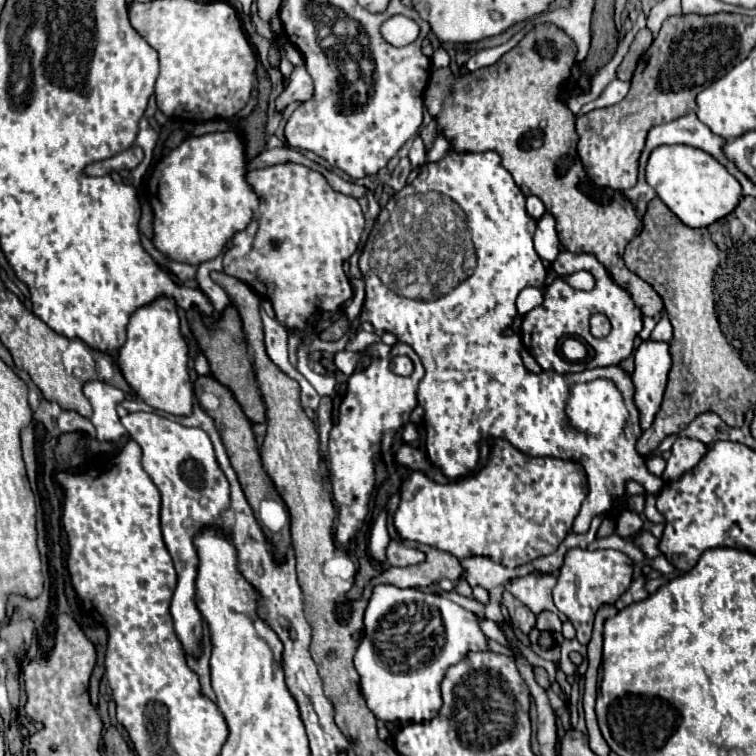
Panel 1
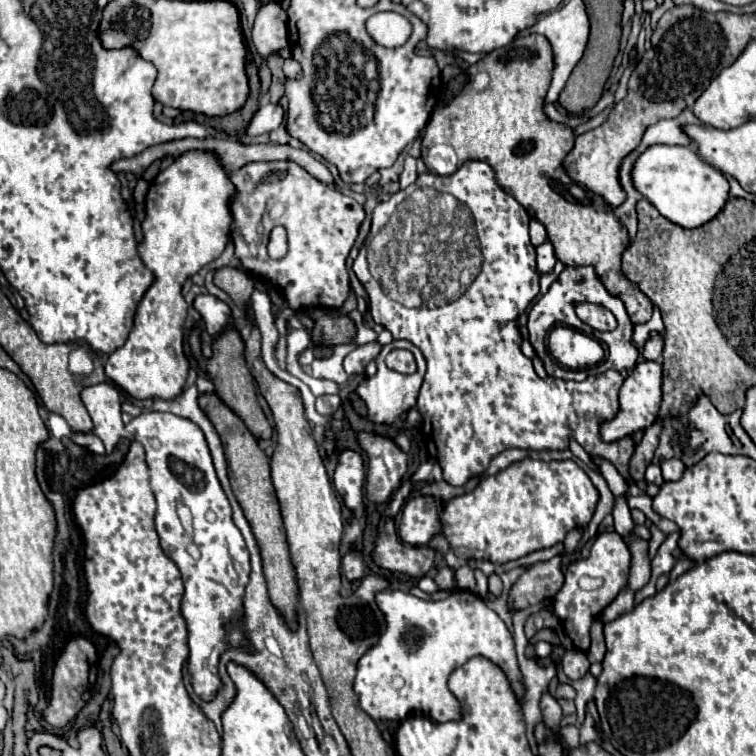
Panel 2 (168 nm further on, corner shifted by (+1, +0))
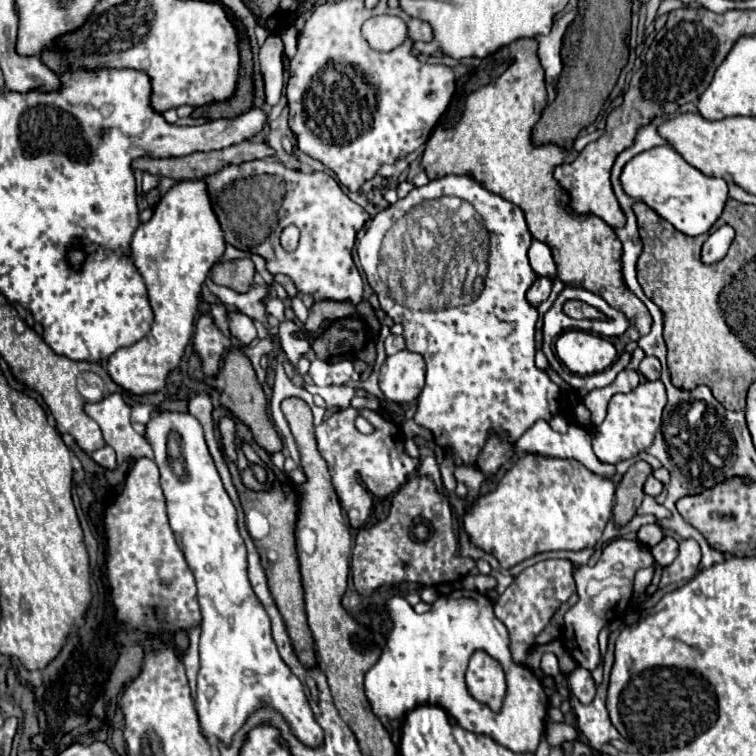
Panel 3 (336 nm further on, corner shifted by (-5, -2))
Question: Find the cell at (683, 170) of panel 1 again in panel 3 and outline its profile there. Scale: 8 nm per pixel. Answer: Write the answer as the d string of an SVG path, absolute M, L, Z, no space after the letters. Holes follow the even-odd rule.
M657 146L631 158L621 172L623 192L635 200L645 202L663 220L671 222L679 232L687 236L699 236L707 232L721 216L727 202L727 182L723 178L711 178L687 164L673 148Z

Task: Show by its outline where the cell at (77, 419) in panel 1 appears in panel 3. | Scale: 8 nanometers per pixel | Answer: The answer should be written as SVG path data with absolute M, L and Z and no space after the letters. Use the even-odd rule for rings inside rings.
M103 446L103 448L95 450L95 452L91 454L91 458L93 458L99 466L103 466L103 468L107 468L107 470L115 470L115 466L117 466L117 462L115 462L115 450L113 450L111 446Z

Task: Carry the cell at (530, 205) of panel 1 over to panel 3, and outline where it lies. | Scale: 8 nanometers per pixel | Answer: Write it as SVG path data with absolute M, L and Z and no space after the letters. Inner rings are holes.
M533 240L531 248L529 248L529 262L531 262L531 268L535 270L537 276L547 276L549 280L557 278L555 262L553 262L553 256L551 256L551 250L547 244Z

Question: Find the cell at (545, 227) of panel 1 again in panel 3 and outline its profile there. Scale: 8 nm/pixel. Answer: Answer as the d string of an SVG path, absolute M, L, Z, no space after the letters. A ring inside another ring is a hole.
M537 278L535 280L535 284L527 290L527 302L531 304L531 306L539 306L543 300L547 300L549 298L549 292L551 292L551 280L547 280L547 278Z

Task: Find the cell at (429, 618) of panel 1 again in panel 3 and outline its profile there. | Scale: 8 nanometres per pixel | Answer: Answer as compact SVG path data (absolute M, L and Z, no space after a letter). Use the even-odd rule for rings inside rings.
M453 590L451 594L439 596L425 614L417 614L405 598L393 596L385 602L385 608L380 613L380 618L389 620L393 626L391 626L387 650L383 650L383 654L379 656L375 666L365 674L365 694L371 702L375 716L403 718L413 708L431 704L431 706L439 706L439 708L447 710L465 730L485 734L489 738L493 738L495 742L499 742L501 746L509 748L511 752L535 752L537 750L541 734L545 730L549 698L547 698L541 682L533 676L533 672L527 666L515 664L511 660L507 628L495 618L493 604L489 602L487 596L479 594L477 590ZM475 650L485 650L489 656L499 660L505 670L507 694L505 694L505 700L503 700L503 706L499 712L493 712L489 706L477 702L467 690L465 670L467 670L469 658Z

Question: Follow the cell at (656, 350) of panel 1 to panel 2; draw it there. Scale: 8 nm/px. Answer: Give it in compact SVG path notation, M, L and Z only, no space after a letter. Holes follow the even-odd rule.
M639 362L631 372L629 376L625 378L623 386L621 386L621 392L619 392L619 414L605 422L603 428L601 428L601 438L605 442L613 442L613 440L619 440L623 436L629 436L629 434L635 434L637 430L645 430L647 426L651 426L659 414L659 406L661 406L661 364L659 362Z

